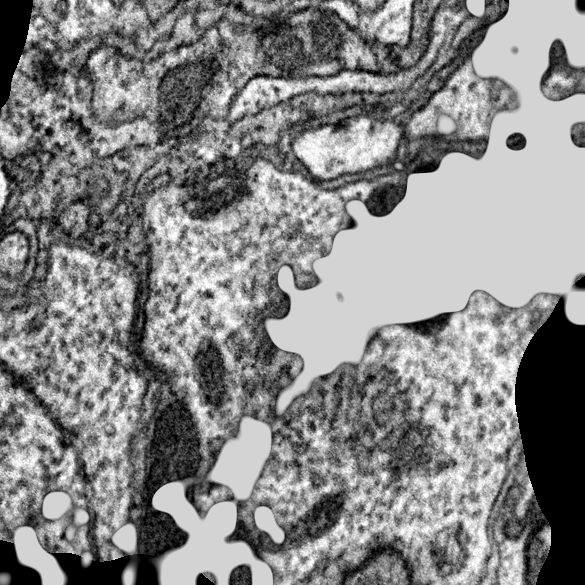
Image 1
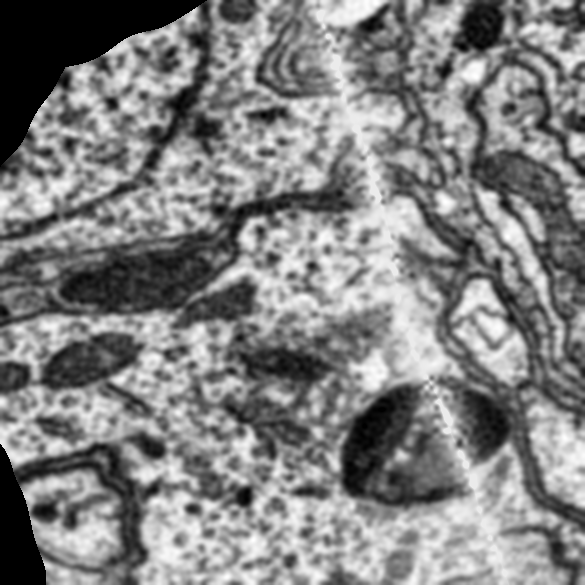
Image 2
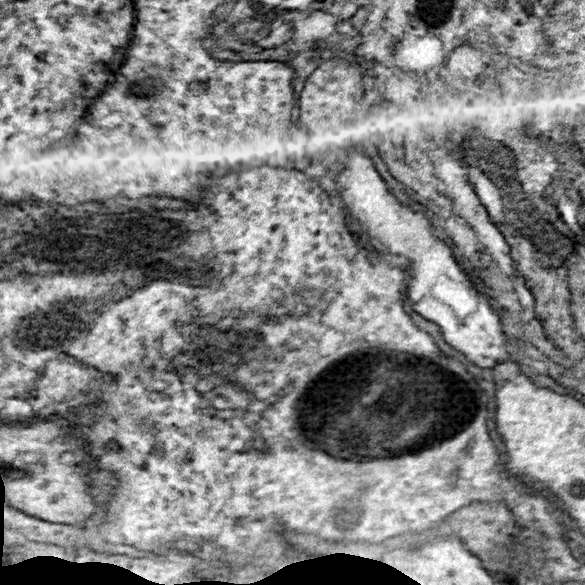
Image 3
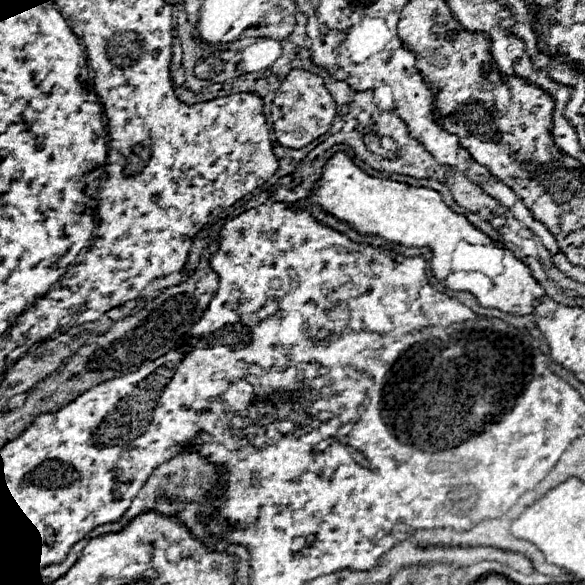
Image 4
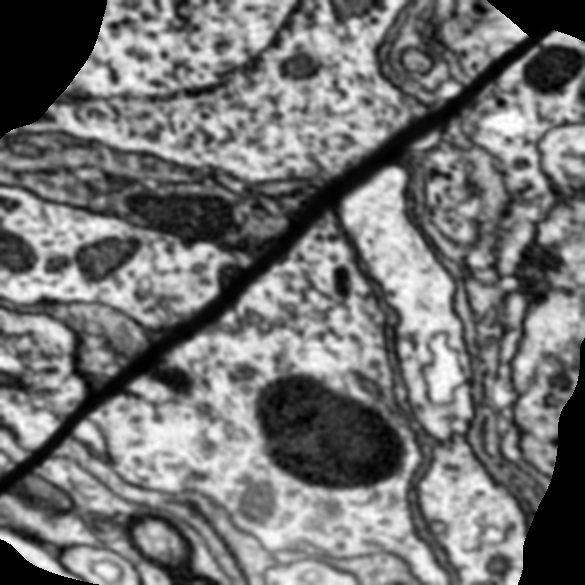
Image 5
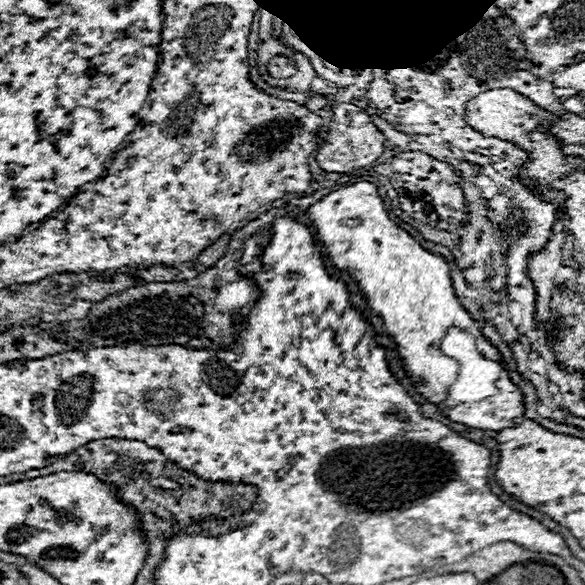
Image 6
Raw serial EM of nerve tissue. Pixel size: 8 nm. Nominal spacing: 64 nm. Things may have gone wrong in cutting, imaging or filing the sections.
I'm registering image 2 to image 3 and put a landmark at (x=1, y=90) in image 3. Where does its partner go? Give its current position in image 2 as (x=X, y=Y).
(x=72, y=138)

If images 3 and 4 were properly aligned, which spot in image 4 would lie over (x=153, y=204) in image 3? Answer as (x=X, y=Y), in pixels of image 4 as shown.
(x=157, y=286)

